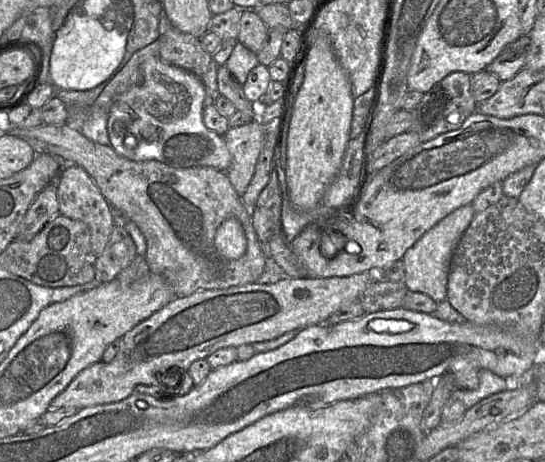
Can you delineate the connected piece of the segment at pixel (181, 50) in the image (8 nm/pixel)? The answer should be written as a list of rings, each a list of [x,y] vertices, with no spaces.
[[[166,16],[160,20],[159,32],[161,60],[197,76],[205,86],[204,108],[214,105],[220,95],[218,65],[213,56],[202,48],[200,38],[173,28]]]

